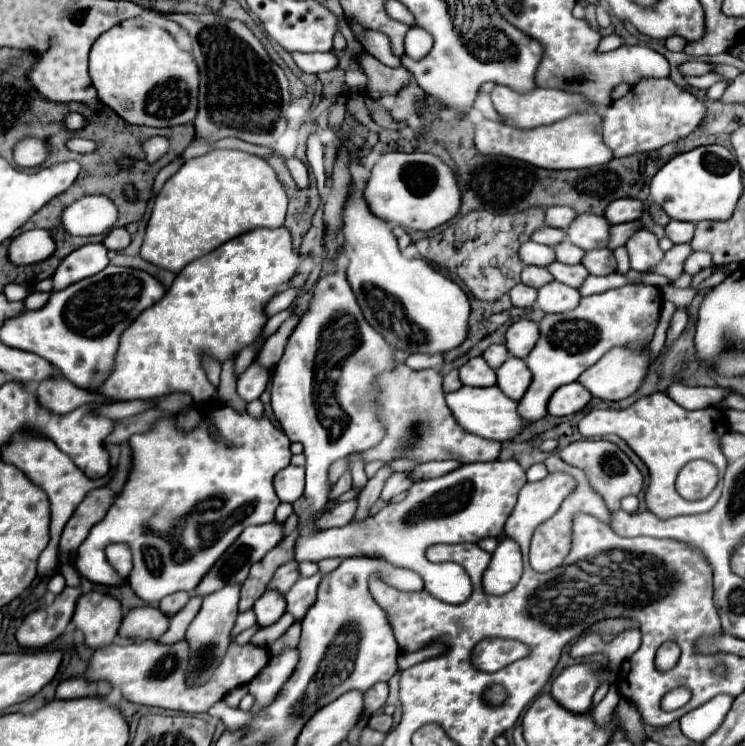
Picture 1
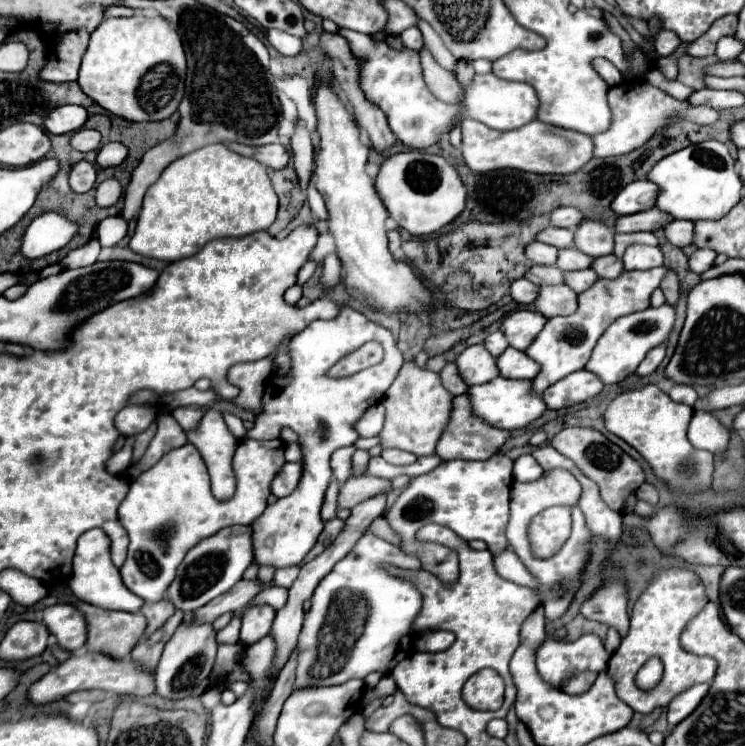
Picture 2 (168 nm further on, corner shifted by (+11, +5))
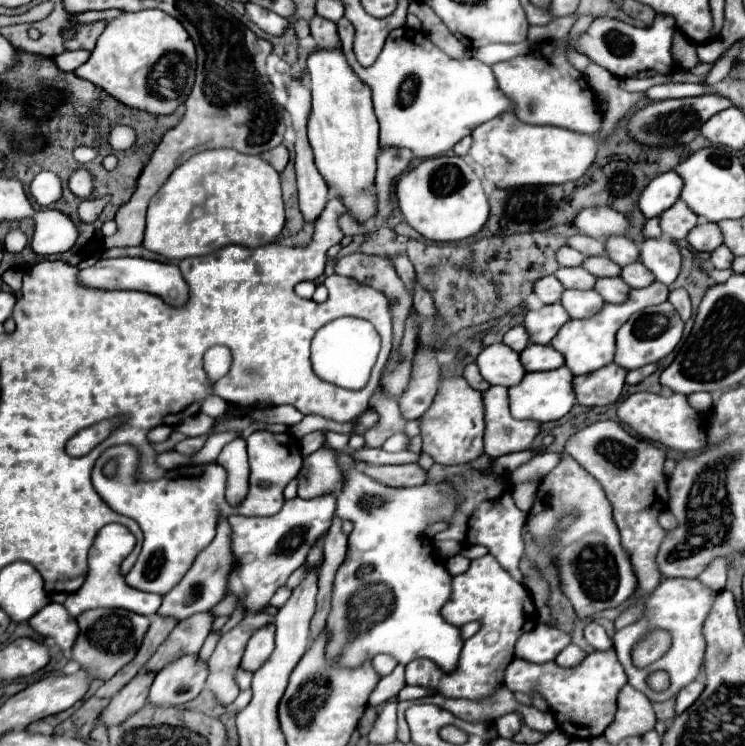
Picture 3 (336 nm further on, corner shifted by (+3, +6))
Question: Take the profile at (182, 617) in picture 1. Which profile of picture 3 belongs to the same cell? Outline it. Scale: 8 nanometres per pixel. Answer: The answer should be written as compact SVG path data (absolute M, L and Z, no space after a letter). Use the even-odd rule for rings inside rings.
M140 672L136 678L132 678L116 696L110 698L110 704L100 712L100 724L110 728L136 714L146 704L148 688L154 676L154 672Z

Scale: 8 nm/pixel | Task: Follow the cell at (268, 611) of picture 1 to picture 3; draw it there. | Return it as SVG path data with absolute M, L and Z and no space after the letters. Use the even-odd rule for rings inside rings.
M274 624L264 626L252 634L240 666L248 672L256 672L272 654L272 650L274 650Z

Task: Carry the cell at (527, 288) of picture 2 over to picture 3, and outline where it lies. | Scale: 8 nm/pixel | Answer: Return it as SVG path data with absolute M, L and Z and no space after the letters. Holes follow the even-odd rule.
M554 274L542 278L542 280L538 280L538 282L534 284L534 292L538 294L538 298L540 298L544 304L554 304L554 302L558 302L564 290L566 290L566 288L560 284L560 280L558 280Z

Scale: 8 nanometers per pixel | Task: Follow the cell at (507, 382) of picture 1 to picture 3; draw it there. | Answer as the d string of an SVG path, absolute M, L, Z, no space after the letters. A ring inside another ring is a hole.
M528 346L528 350L520 352L522 364L528 372L540 372L540 370L552 370L564 366L564 354L554 350L552 346Z

